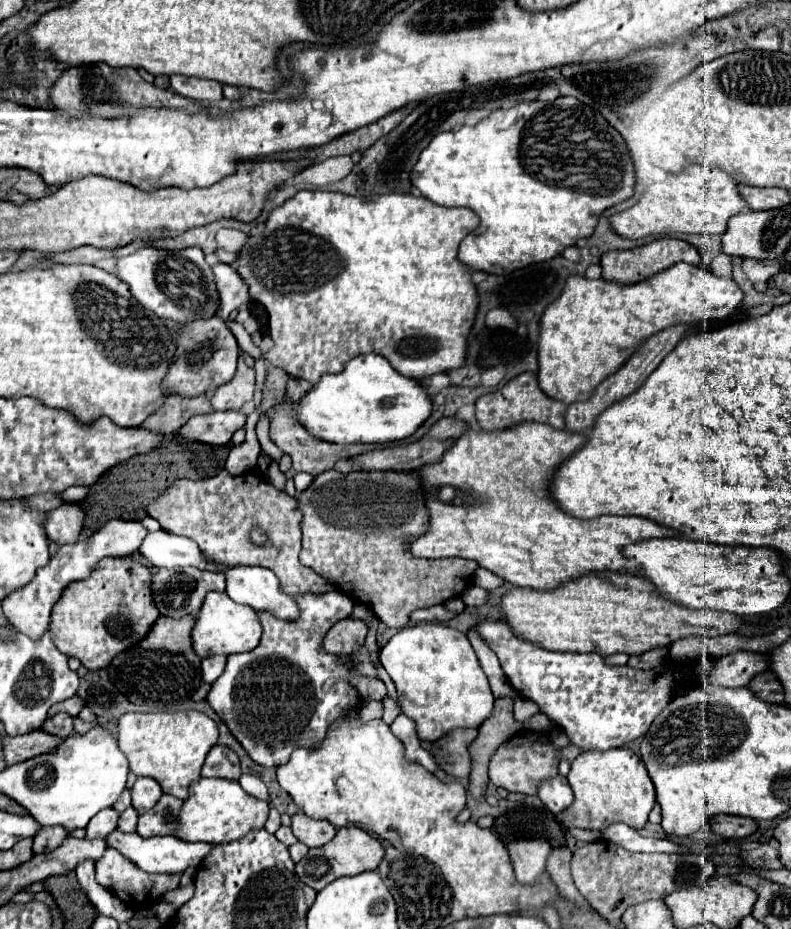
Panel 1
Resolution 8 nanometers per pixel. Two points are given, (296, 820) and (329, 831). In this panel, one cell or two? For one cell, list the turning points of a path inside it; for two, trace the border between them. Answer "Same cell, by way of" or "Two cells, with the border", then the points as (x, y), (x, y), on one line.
Same cell, by way of (326, 827)

